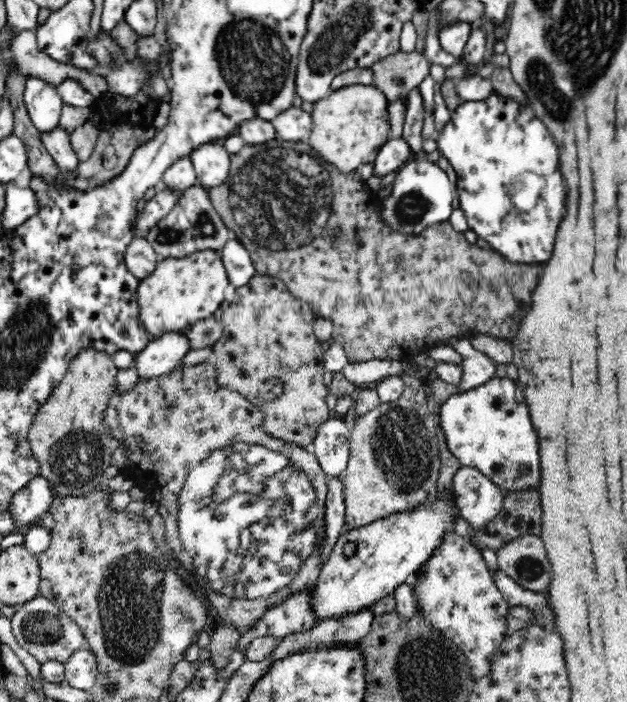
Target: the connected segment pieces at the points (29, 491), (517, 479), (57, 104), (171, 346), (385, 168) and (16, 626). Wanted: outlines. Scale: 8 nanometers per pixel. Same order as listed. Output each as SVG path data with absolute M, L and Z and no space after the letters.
M39 475L12 498L10 506L8 506L8 512L13 515L13 520L15 520L17 527L28 526L28 524L36 523L42 513L49 512L55 498L50 482L47 482L44 476Z
M494 375L482 386L453 394L437 408L436 422L443 430L447 448L461 467L480 470L504 492L539 489L539 442L518 382Z
M28 76L23 100L32 124L38 132L48 132L58 126L63 103L57 87L40 77Z
M184 331L166 332L133 355L134 368L142 380L170 374L188 351L189 344Z
M402 136L397 139L388 139L386 144L380 147L374 165L374 175L383 177L386 174L398 170L402 164L408 160L408 156L413 154L412 147L408 145L406 139Z
M41 595L23 604L10 618L12 632L18 644L28 650L39 663L57 660L62 664L80 648L87 648L86 638L80 627L54 603Z

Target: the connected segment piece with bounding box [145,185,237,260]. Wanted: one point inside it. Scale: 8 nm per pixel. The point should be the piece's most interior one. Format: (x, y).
(193, 225)

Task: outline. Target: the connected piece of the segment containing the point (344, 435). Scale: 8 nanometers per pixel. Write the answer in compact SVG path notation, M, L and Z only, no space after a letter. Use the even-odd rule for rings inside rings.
M335 414L318 427L313 440L314 452L328 478L345 473L350 457L349 434L350 428L344 423L344 417Z

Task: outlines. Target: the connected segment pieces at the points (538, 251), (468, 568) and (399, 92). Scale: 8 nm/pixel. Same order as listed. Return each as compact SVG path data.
M499 93L488 97L484 101L463 100L441 133L434 136L437 150L456 172L459 208L464 212L469 229L508 261L545 264L553 252L565 212L566 185L560 168L560 150L530 104L522 105Z
M455 531L448 532L411 582L423 618L461 650L470 665L471 678L476 681L488 675L492 668L490 658L510 632L506 623L510 604L491 579L481 549Z
M398 51L372 64L374 86L378 87L390 102L404 99L413 88L430 75L430 62L424 53Z

